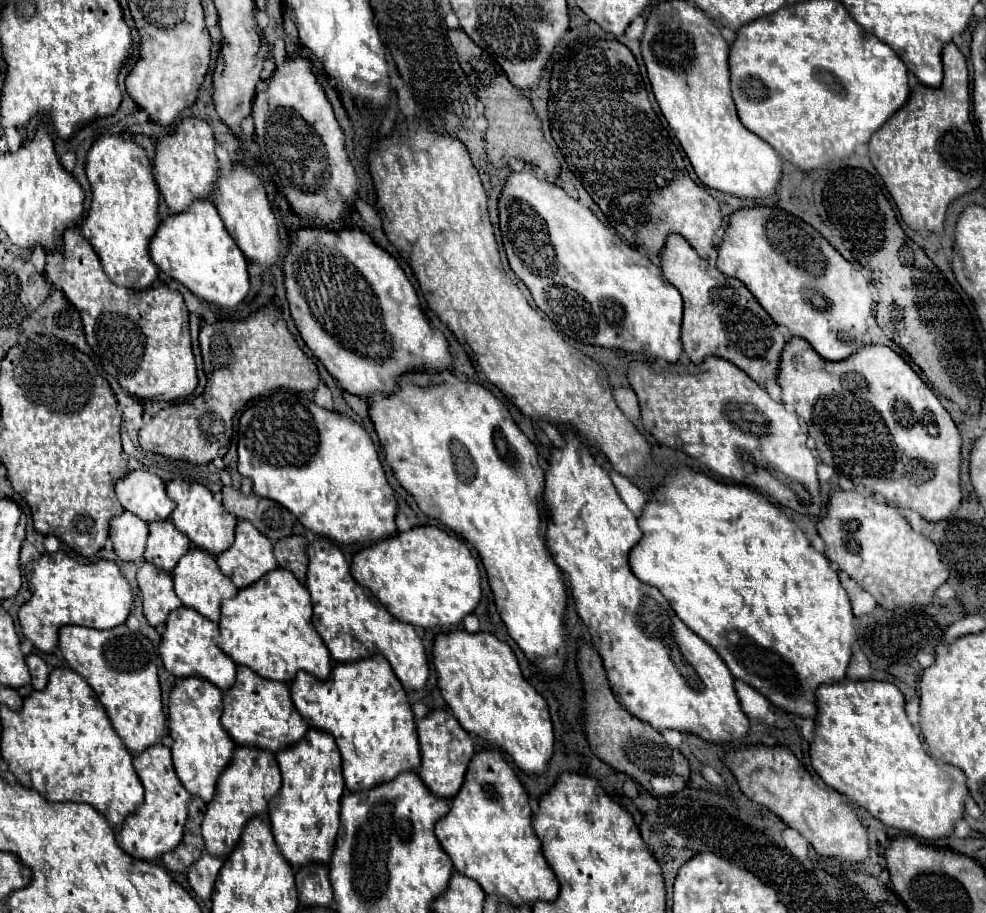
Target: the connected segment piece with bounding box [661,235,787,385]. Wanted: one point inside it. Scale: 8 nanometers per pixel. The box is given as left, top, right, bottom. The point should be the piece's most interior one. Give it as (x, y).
(721, 318)

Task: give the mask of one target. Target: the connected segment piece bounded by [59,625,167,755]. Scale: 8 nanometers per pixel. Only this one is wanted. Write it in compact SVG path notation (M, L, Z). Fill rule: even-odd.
M65 625L59 631L59 649L69 667L93 687L131 755L139 755L147 747L163 741L167 719L163 713L157 659L155 649L145 635L129 631L127 625L105 631Z

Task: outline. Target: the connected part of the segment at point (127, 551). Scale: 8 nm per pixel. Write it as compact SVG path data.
M129 511L111 519L109 537L111 537L113 549L121 561L141 559L145 541L147 541L147 533L149 533L147 523L137 519L137 515L129 515Z

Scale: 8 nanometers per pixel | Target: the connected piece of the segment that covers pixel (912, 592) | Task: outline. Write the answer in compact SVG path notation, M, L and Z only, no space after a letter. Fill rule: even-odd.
M833 491L827 515L817 523L817 531L825 541L829 561L837 563L841 571L845 571L865 591L869 591L883 609L929 605L933 603L935 591L949 579L949 571L941 563L933 541L921 533L915 533L899 509L885 503L875 503L873 497L863 497L855 491Z

